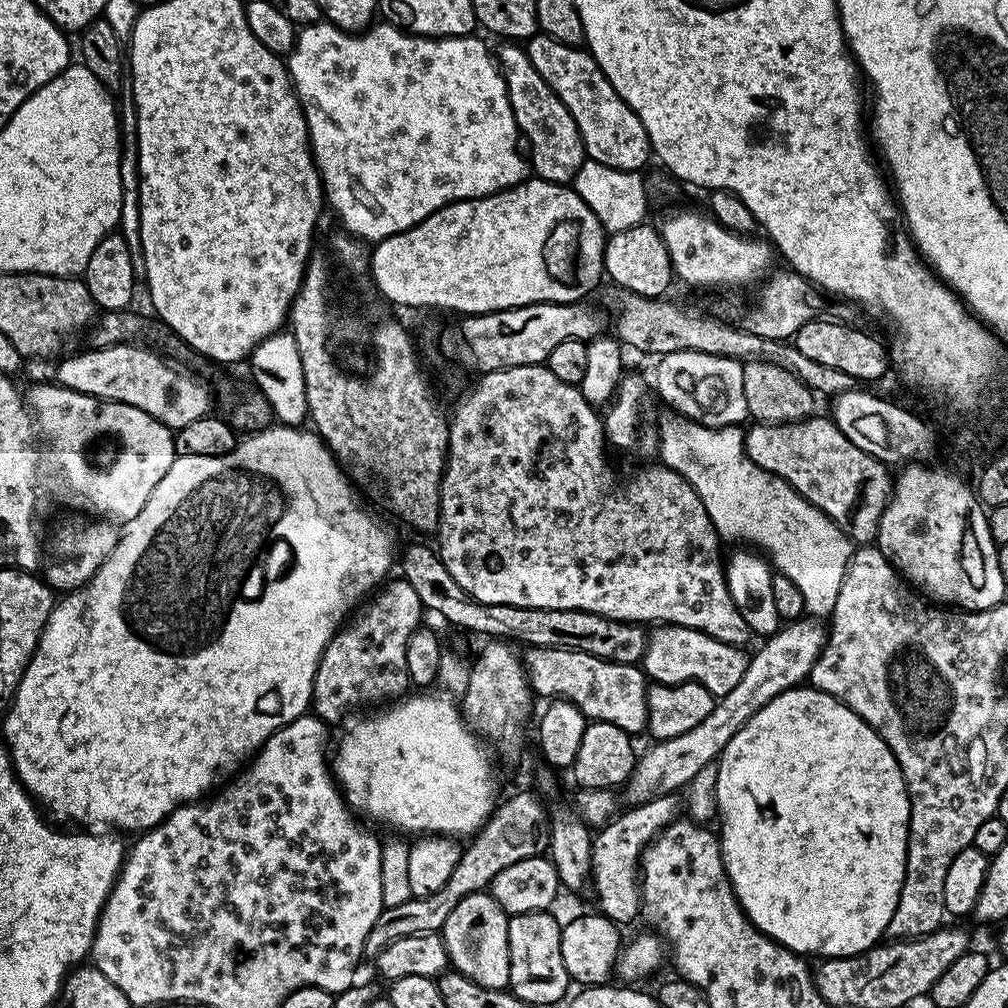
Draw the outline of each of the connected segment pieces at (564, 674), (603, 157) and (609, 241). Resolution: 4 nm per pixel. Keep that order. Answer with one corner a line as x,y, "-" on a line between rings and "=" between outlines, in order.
528,648
522,659
528,682
537,697
570,700
589,721
610,722
629,734
647,729
650,681
643,667
610,662
594,654
565,648
=
537,34
527,41
526,51
534,70
542,74
546,86
558,94
558,98
570,110
574,122
580,131
580,137
584,143
584,155
587,159
614,167
622,171
640,172
643,164
650,160
650,145
648,135
642,126
642,122
636,117
636,112
630,110
630,106
614,90
614,86
606,78
606,74
598,66
598,62
592,57
591,52
583,47
571,48
554,38
543,34
=
643,222
628,230
611,233
604,242
604,271
615,287
625,288
639,296
660,298
674,284
670,254
662,242
659,227

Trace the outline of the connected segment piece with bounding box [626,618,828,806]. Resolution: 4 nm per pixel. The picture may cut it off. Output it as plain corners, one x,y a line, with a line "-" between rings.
801,618
785,623
776,632
763,641
764,644
755,653
751,653
746,674
742,674
742,682
730,690
730,694
719,697
713,703
710,714
694,726
694,730
686,730
686,734
678,734
674,738
656,740
648,753
641,755
636,761
632,777
628,779
628,804
635,806
642,802
650,802
656,796
671,796
679,793
708,763
719,757
720,751
738,734
742,727
770,698
782,694
791,688
799,688
812,675
814,662
828,641
828,629
820,618

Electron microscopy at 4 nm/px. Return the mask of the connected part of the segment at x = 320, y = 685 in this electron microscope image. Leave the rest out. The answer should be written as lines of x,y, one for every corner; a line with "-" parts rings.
391,580
355,609
351,619
333,634
318,662
310,708
329,725
338,723
348,708
379,705
403,697
409,691
406,648
414,630
421,627
420,615
425,615
426,609
420,604
418,590
414,590
410,581

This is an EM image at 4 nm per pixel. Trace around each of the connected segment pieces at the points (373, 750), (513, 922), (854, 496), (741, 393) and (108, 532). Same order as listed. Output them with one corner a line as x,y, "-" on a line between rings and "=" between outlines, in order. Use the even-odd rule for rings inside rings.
432,690
416,694
420,696
412,695
397,699
391,706
381,707
376,710
381,712
365,720
353,722
352,732
341,738
336,752
334,748
334,759
330,767
336,782
352,811
361,817
381,820
404,832
439,834
453,838
471,837
488,821
497,799
496,784
492,781
492,764
484,753
485,745
465,724
461,709
451,695
435,696
=
545,910
508,918
508,949
510,950
508,988
515,996
522,998
522,1002
530,1006
556,1004
569,995
568,971
566,962
562,962
562,938
560,937
562,924
561,921
556,921
552,914
551,911
=
813,414
807,420
789,424
753,423
752,429
749,427
744,434
743,455
748,456
750,462
762,466
762,470
785,480
790,487
798,490
802,498
818,506
818,510
825,512
847,534
853,545
871,545
880,529
882,514
894,496
894,480
891,475
888,477
889,465
875,460
866,454
866,450
858,450
858,446
854,446
854,442
850,442
850,438
838,430
835,420
820,415
=
682,350
659,357
657,364
660,365
656,368
654,388
659,399
663,403
665,400
671,411
712,428
743,425
749,419
746,393
742,387
744,364
741,361
694,350
=
103,518
68,520
60,524
46,540
46,551
42,556
42,579
49,588
60,594
74,592
86,583
106,562
116,545
118,528
115,523

